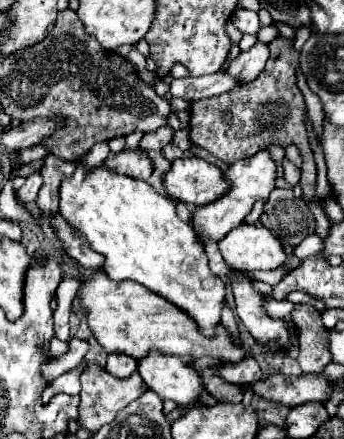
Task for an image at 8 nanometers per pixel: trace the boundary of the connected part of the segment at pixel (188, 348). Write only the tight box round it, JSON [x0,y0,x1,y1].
[81,275,249,363]

